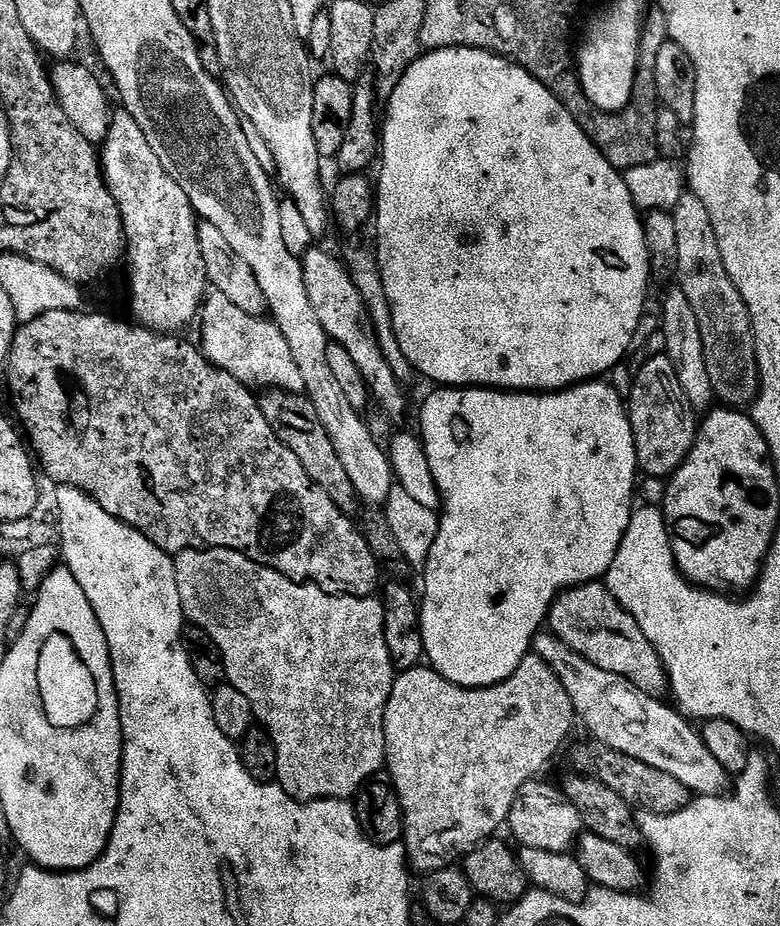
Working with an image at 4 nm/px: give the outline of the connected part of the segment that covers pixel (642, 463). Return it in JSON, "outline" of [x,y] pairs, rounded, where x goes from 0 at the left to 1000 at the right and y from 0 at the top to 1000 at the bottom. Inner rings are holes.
{"outline":[[[854,382],[845,383],[822,395],[805,424],[805,442],[813,464],[817,504],[824,511],[851,518],[883,492],[897,454],[869,413],[868,397],[862,389]]]}

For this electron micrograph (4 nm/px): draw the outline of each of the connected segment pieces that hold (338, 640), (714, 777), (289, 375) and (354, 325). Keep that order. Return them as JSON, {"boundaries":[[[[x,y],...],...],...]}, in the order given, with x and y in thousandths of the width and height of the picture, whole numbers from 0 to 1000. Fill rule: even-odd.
{"boundaries":[[[[241,592],[224,602],[228,641],[233,646],[236,664],[250,677],[264,680],[279,698],[287,712],[287,728],[291,738],[299,739],[324,763],[327,776],[344,789],[351,806],[356,810],[356,832],[354,842],[360,851],[377,863],[396,864],[445,864],[450,865],[462,852],[494,828],[495,793],[492,776],[495,760],[500,754],[503,738],[510,726],[503,719],[500,702],[495,702],[495,680],[492,679],[492,653],[486,647],[474,644],[424,644],[406,631],[383,631],[381,626],[367,624],[351,614],[336,611],[313,596],[301,596],[294,592]]],[[[705,683],[687,687],[683,705],[715,728],[733,765],[760,798],[808,819],[818,819],[818,823],[828,823],[828,827],[838,827],[838,832],[864,836],[864,840],[892,860],[922,860],[935,854],[936,836],[926,823],[905,810],[901,794],[894,787],[891,790],[887,787],[891,785],[860,759],[826,749],[797,729],[768,722]]],[[[273,314],[259,329],[260,346],[262,355],[256,359],[255,370],[262,386],[273,395],[290,400],[312,415],[335,415],[338,421],[360,419],[364,423],[385,423],[388,420],[390,414],[372,382],[372,374],[367,374],[367,365],[362,365],[362,356],[356,356],[353,346],[305,335],[290,317],[278,314]]],[[[401,266],[390,273],[387,278],[390,287],[390,303],[392,305],[392,317],[397,317],[397,330],[403,330],[403,339],[408,339],[408,348],[413,348],[413,356],[418,356],[422,368],[436,371],[454,392],[459,400],[464,400],[464,408],[469,413],[476,431],[487,435],[487,441],[497,449],[513,449],[523,441],[523,428],[518,424],[519,416],[505,404],[500,391],[495,387],[492,376],[487,373],[487,364],[482,362],[482,353],[477,351],[477,341],[472,337],[472,328],[464,322],[459,309],[454,309],[451,296],[438,284],[437,278],[424,276],[415,268]]]]}

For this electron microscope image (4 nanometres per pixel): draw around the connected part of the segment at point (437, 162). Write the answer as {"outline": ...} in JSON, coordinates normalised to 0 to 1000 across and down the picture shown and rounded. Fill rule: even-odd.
{"outline":[[[560,52],[560,53],[558,53],[558,54],[549,54],[549,55],[545,55],[545,56],[544,56],[544,57],[542,57],[542,59],[540,59],[540,62],[538,62],[538,64],[537,64],[537,65],[533,65],[533,66],[531,66],[531,68],[528,68],[528,70],[527,70],[527,71],[526,71],[526,76],[521,76],[521,80],[519,80],[519,81],[518,81],[518,83],[515,83],[515,84],[514,84],[514,86],[513,86],[513,87],[512,87],[512,89],[510,89],[510,93],[509,93],[509,94],[508,94],[508,96],[506,96],[506,97],[505,97],[505,102],[504,102],[504,103],[503,103],[503,104],[499,104],[499,105],[496,105],[496,108],[495,108],[495,112],[497,112],[497,126],[495,126],[495,127],[494,127],[494,130],[492,130],[492,126],[491,126],[491,130],[490,130],[490,163],[488,163],[488,164],[487,164],[487,165],[486,165],[486,168],[485,168],[485,181],[486,181],[486,177],[487,177],[487,199],[486,199],[486,194],[485,194],[485,198],[483,198],[483,199],[482,199],[482,200],[481,200],[481,203],[479,203],[479,211],[481,211],[481,214],[482,214],[482,224],[481,224],[481,226],[479,226],[479,246],[481,246],[481,242],[482,242],[482,265],[479,265],[479,271],[481,271],[481,273],[482,273],[482,282],[483,282],[483,283],[485,283],[485,287],[486,287],[486,288],[487,288],[487,303],[488,303],[488,305],[490,305],[490,309],[491,309],[491,310],[492,310],[492,312],[494,312],[494,313],[495,313],[495,322],[496,322],[496,323],[497,323],[497,329],[499,329],[499,330],[500,330],[500,339],[501,339],[501,340],[503,340],[503,359],[504,359],[504,360],[505,360],[505,361],[506,361],[506,362],[508,362],[508,364],[509,364],[509,365],[510,365],[510,374],[515,374],[515,382],[521,382],[521,387],[522,387],[522,388],[523,388],[523,390],[526,390],[526,392],[527,392],[527,393],[528,393],[528,395],[529,395],[529,398],[532,398],[532,401],[533,401],[533,402],[535,402],[535,403],[537,403],[537,405],[538,405],[538,402],[540,402],[540,404],[541,404],[541,405],[544,405],[544,406],[545,406],[545,408],[546,408],[546,409],[549,409],[549,410],[555,410],[555,413],[556,413],[556,414],[555,414],[555,416],[559,416],[559,417],[583,417],[583,418],[587,418],[587,419],[599,419],[599,418],[601,418],[601,417],[604,417],[604,418],[608,418],[608,419],[628,419],[628,420],[632,420],[632,421],[650,421],[650,422],[654,422],[654,423],[717,423],[717,422],[718,422],[718,420],[719,420],[719,419],[732,419],[732,418],[733,418],[733,416],[736,416],[736,415],[747,415],[747,414],[750,414],[750,413],[753,413],[753,411],[756,411],[756,410],[762,410],[762,409],[765,409],[765,408],[774,408],[774,407],[778,407],[778,405],[777,405],[777,404],[778,404],[778,402],[779,402],[779,401],[782,401],[782,400],[783,400],[783,397],[790,397],[790,396],[792,396],[792,395],[794,395],[794,393],[795,393],[795,392],[797,392],[797,391],[799,391],[799,389],[800,389],[800,383],[803,383],[803,382],[804,382],[804,380],[805,380],[805,379],[808,379],[808,378],[809,378],[809,376],[810,376],[810,370],[813,370],[813,369],[814,369],[814,367],[815,367],[815,357],[818,357],[818,356],[819,356],[819,354],[821,354],[821,344],[823,344],[823,343],[824,343],[824,341],[826,341],[826,327],[828,327],[828,326],[829,326],[829,324],[831,324],[831,301],[833,301],[833,300],[835,300],[835,298],[836,298],[836,297],[838,297],[838,290],[837,290],[837,288],[836,288],[836,284],[835,284],[835,283],[833,283],[833,274],[832,274],[832,273],[831,273],[831,267],[829,267],[829,266],[828,266],[828,253],[827,253],[827,252],[826,252],[826,240],[824,240],[824,237],[823,237],[823,229],[822,229],[822,226],[819,226],[819,225],[817,225],[817,222],[815,222],[815,219],[814,219],[814,218],[813,218],[813,214],[808,214],[808,205],[803,205],[803,197],[801,197],[801,195],[800,195],[800,192],[799,192],[799,189],[797,189],[797,186],[796,186],[796,183],[794,183],[794,181],[790,181],[790,180],[787,180],[787,178],[786,178],[786,177],[785,177],[785,176],[783,176],[783,175],[782,175],[782,174],[779,174],[779,172],[777,172],[777,170],[776,170],[776,168],[773,168],[773,166],[771,166],[771,164],[769,164],[769,163],[767,163],[767,161],[764,161],[764,159],[763,159],[763,158],[762,158],[762,153],[760,153],[760,152],[759,152],[759,151],[758,151],[758,150],[756,150],[756,149],[755,149],[755,148],[754,148],[754,146],[753,146],[753,145],[751,145],[751,144],[750,144],[750,143],[749,143],[749,141],[747,141],[747,140],[746,140],[746,136],[745,136],[745,135],[744,135],[744,133],[741,133],[741,131],[738,131],[738,130],[737,130],[737,129],[736,129],[736,126],[735,126],[735,125],[733,125],[733,124],[731,124],[731,123],[729,123],[729,121],[728,121],[728,120],[727,120],[727,119],[726,119],[726,114],[721,114],[721,110],[719,110],[719,109],[718,109],[718,108],[717,108],[717,106],[714,106],[714,104],[712,104],[712,103],[710,103],[710,102],[709,102],[709,99],[708,99],[708,98],[705,98],[705,96],[703,96],[703,95],[701,95],[701,94],[700,94],[700,93],[695,93],[695,89],[690,89],[690,87],[688,87],[688,86],[687,86],[687,85],[686,85],[686,84],[683,84],[683,83],[682,83],[682,82],[681,82],[681,81],[679,81],[679,80],[678,80],[678,79],[677,79],[677,78],[676,78],[676,76],[673,76],[673,73],[669,73],[669,72],[667,72],[667,70],[664,70],[664,69],[659,69],[659,68],[656,68],[656,66],[654,66],[654,65],[647,65],[647,64],[646,64],[646,62],[644,62],[644,60],[635,60],[635,59],[633,59],[633,57],[632,57],[632,56],[619,56],[619,55],[618,55],[618,54],[613,54],[613,53],[612,53],[612,52]]]}

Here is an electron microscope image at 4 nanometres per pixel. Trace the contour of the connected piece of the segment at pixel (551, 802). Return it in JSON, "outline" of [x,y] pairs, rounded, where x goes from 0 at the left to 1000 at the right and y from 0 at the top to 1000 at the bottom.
{"outline":[[[681,842],[664,853],[664,862],[659,862],[659,870],[654,870],[650,897],[656,897],[662,902],[660,910],[673,916],[727,921],[750,897],[749,886],[714,848],[712,851],[695,843]]]}

